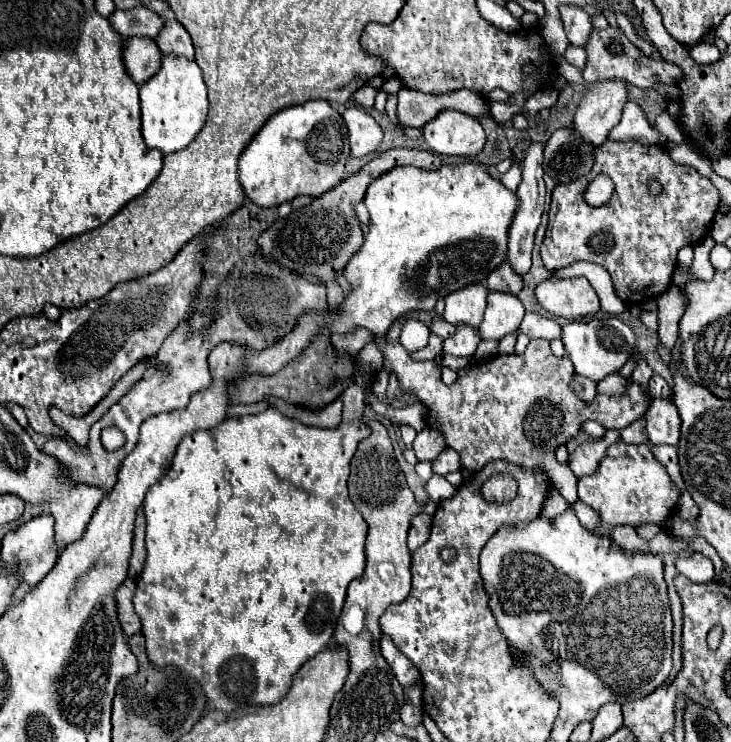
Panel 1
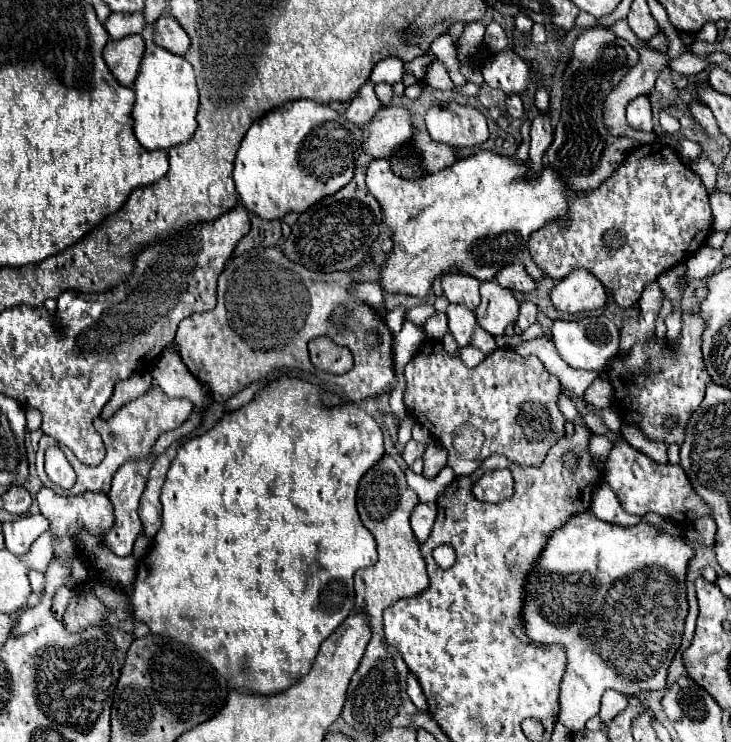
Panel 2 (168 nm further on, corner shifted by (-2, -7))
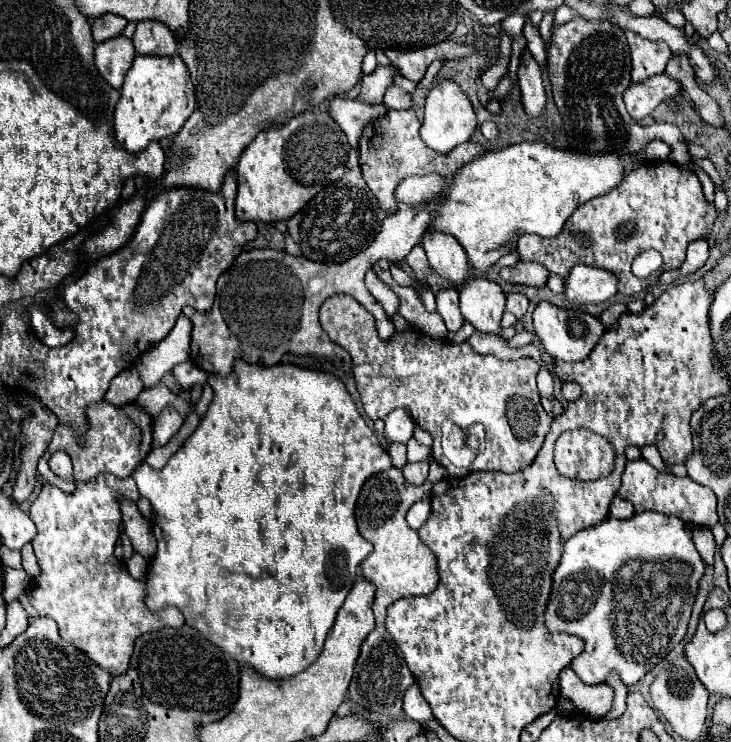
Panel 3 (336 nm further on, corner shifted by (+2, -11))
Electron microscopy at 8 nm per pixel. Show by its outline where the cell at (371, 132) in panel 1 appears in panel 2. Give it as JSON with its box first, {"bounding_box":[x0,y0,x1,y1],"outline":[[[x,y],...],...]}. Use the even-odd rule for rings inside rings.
{"bounding_box":[346,82,382,126],"outline":[[[366,82],[358,96],[350,102],[348,110],[346,110],[346,116],[348,120],[354,124],[354,126],[364,126],[378,110],[382,108],[380,100],[376,98],[376,92],[374,92],[374,82]]]}

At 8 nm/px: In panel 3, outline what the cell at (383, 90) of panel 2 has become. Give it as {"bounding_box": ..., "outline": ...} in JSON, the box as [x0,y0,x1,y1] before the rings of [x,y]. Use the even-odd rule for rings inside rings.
{"bounding_box":[384,86,412,110],"outline":[[[390,86],[384,94],[384,104],[390,108],[390,110],[406,110],[412,106],[412,100],[410,100],[410,94],[400,90],[398,86]]]}

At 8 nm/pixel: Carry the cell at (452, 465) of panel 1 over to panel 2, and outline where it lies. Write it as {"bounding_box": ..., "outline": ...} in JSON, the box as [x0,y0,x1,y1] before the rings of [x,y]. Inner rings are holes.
{"bounding_box":[422,442,448,478],"outline":[[[430,442],[426,446],[426,452],[424,452],[424,470],[422,470],[422,476],[424,478],[438,476],[438,472],[446,466],[446,458],[448,458],[446,448],[442,448],[438,442]]]}

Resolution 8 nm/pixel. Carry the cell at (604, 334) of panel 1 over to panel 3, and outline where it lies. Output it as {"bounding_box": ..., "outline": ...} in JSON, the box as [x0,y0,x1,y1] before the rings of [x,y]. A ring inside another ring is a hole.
{"bounding_box":[534,302,606,362],"outline":[[[540,302],[534,310],[534,330],[536,336],[542,340],[544,350],[560,362],[580,362],[586,356],[590,356],[590,352],[594,350],[594,346],[598,344],[598,340],[602,338],[602,334],[606,332],[606,328],[602,326],[602,322],[582,310],[564,310],[564,308],[556,308],[548,302]]]}

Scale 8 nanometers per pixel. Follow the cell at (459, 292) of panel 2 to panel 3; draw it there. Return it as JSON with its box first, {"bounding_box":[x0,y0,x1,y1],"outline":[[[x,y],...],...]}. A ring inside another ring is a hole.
{"bounding_box":[422,232,470,290],"outline":[[[426,232],[422,238],[422,246],[428,254],[430,266],[438,272],[438,276],[446,280],[448,286],[460,290],[462,284],[466,284],[466,280],[470,278],[470,266],[466,252],[454,240],[454,236],[440,232]]]}

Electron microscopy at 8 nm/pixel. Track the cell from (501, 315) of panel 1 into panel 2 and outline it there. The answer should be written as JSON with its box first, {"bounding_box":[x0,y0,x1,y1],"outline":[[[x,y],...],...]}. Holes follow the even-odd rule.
{"bounding_box":[474,280,518,334],"outline":[[[484,280],[480,282],[480,304],[474,316],[488,334],[504,334],[506,326],[518,318],[518,300],[498,282]]]}

